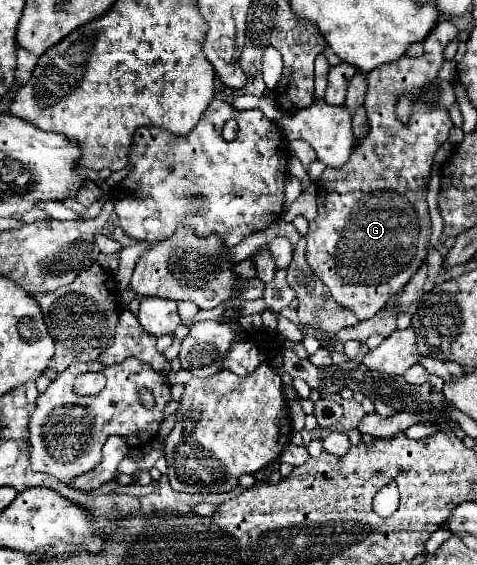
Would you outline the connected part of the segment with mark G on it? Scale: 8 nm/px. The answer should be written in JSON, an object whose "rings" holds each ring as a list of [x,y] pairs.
{"rings":[[[440,20],[434,26],[434,30],[430,30],[430,34],[424,38],[424,50],[426,52],[424,52],[422,58],[400,58],[396,62],[382,64],[382,66],[378,66],[378,68],[374,68],[374,70],[370,70],[366,74],[366,78],[368,78],[368,90],[366,90],[366,98],[364,98],[364,110],[366,110],[366,116],[368,116],[368,134],[354,146],[352,156],[350,156],[350,160],[348,160],[346,166],[342,166],[342,168],[326,168],[324,174],[320,176],[320,180],[318,180],[318,216],[314,218],[314,222],[310,222],[310,228],[308,228],[306,236],[304,236],[306,242],[308,242],[308,246],[306,246],[306,260],[308,260],[310,268],[314,270],[314,274],[328,286],[332,298],[338,304],[342,304],[348,310],[352,310],[358,316],[358,320],[370,320],[372,316],[376,316],[384,308],[384,304],[388,302],[388,298],[392,294],[398,294],[406,286],[406,282],[412,278],[412,274],[420,268],[420,264],[426,258],[428,246],[430,246],[430,234],[432,234],[432,230],[430,230],[430,214],[428,214],[428,204],[426,204],[426,190],[428,190],[428,180],[430,180],[430,166],[434,162],[436,150],[440,148],[442,142],[448,140],[448,132],[452,130],[454,124],[450,122],[450,114],[446,110],[442,110],[442,108],[428,108],[424,104],[418,104],[416,110],[414,110],[414,114],[410,116],[410,122],[408,124],[402,124],[396,118],[396,114],[394,114],[394,104],[396,104],[396,100],[398,100],[398,96],[402,92],[416,92],[424,82],[430,82],[430,80],[434,80],[438,76],[438,72],[442,68],[442,62],[444,62],[444,48],[448,46],[450,40],[456,38],[456,34],[458,34],[458,30],[456,30],[456,26],[450,20]]]}

